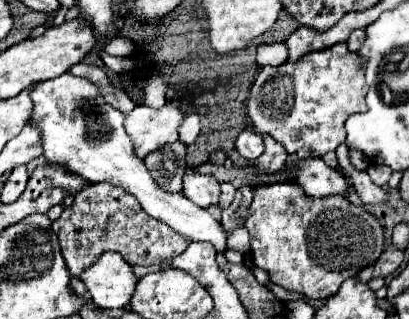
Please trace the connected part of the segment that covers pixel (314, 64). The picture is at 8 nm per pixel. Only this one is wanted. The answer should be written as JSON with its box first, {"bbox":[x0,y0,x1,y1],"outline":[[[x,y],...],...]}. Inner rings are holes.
{"bbox":[245,42,369,158],"outline":[[[339,42],[331,48],[303,54],[297,62],[285,62],[281,66],[265,66],[259,70],[249,96],[245,100],[247,106],[247,118],[251,120],[251,126],[261,132],[273,136],[277,142],[281,142],[289,154],[299,154],[299,158],[307,156],[323,156],[331,150],[335,150],[341,142],[345,142],[345,120],[347,116],[355,112],[365,112],[365,94],[369,86],[363,78],[363,56],[357,52],[349,52],[345,42]]]}

